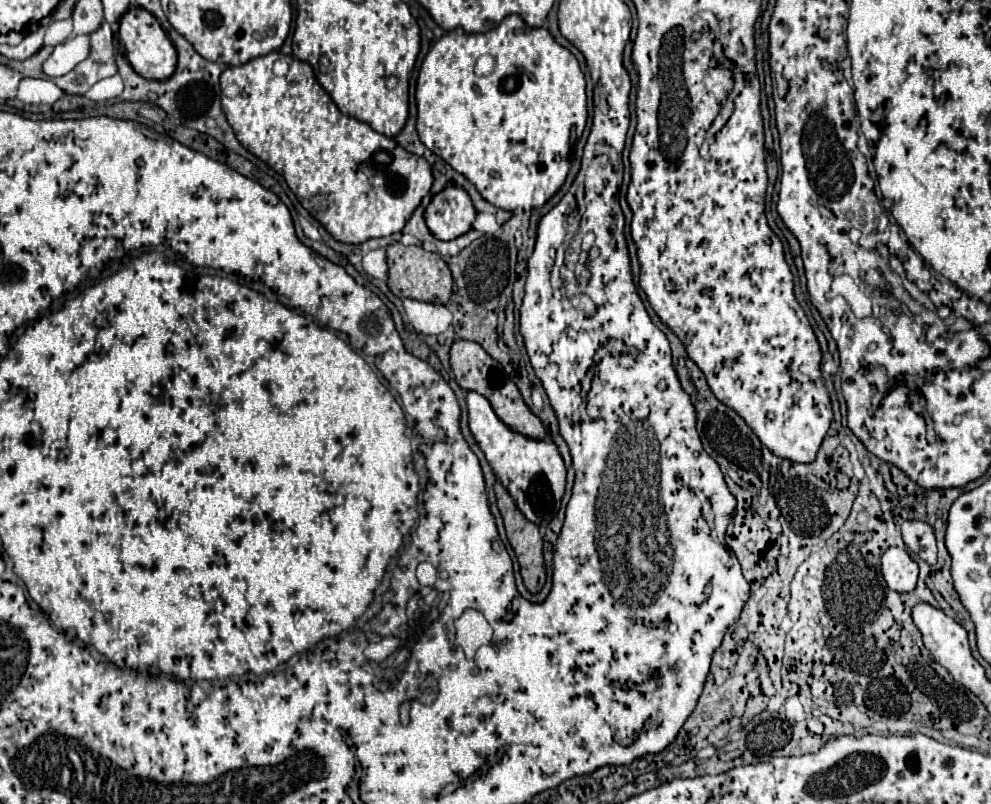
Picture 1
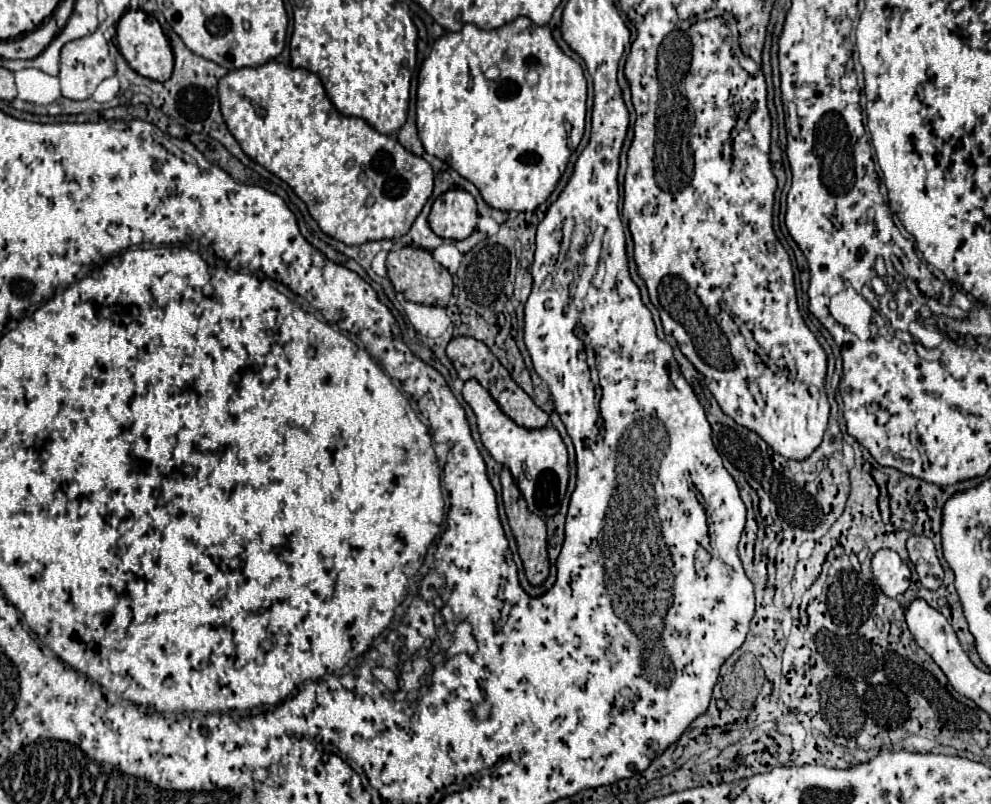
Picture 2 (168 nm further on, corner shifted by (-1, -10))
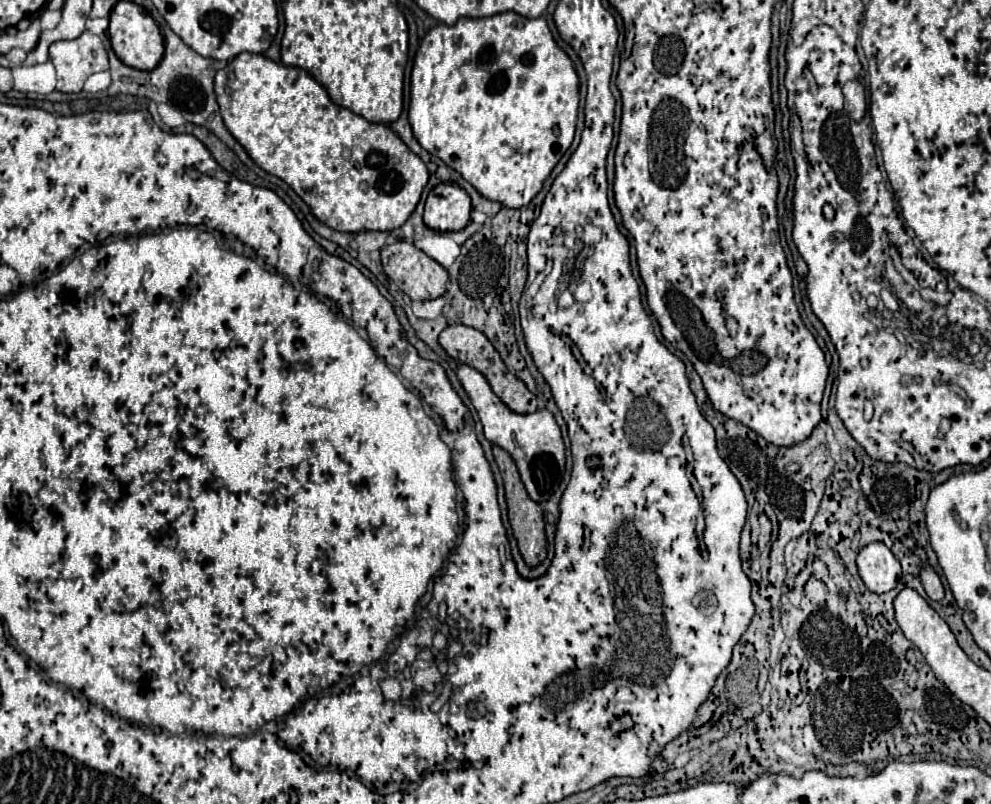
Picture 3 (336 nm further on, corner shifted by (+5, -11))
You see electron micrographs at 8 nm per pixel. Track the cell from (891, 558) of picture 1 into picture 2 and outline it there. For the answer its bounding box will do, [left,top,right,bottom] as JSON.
[872,550,910,598]

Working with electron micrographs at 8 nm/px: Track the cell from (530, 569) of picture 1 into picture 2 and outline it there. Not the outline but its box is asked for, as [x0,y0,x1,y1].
[500,468,548,586]

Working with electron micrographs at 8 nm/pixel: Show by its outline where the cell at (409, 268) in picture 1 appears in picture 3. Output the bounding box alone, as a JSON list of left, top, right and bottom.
[382,241,448,301]

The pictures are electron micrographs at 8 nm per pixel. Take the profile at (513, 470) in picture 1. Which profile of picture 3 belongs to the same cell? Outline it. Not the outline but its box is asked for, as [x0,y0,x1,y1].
[458,365,566,503]

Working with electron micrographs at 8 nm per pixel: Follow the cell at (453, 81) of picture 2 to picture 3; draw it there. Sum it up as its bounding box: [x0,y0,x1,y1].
[408,11,578,209]

